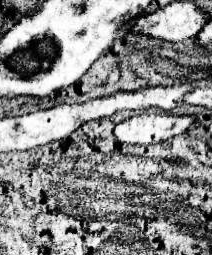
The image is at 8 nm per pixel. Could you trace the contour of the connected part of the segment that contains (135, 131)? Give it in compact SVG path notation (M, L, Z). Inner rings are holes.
M146 112L132 116L124 122L120 122L114 128L114 138L120 144L132 144L132 146L148 146L156 142L164 142L172 136L178 136L186 132L194 124L192 116L176 116L166 112Z

